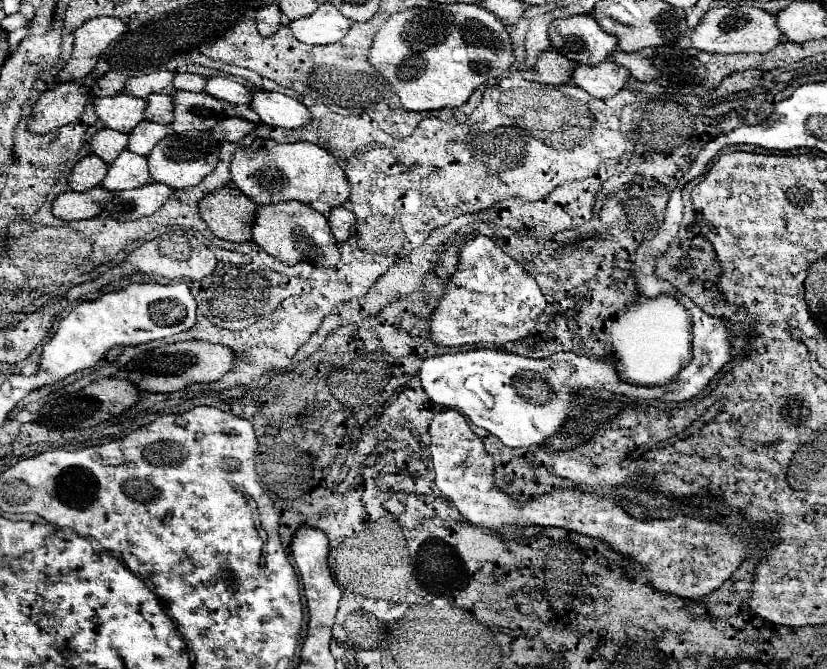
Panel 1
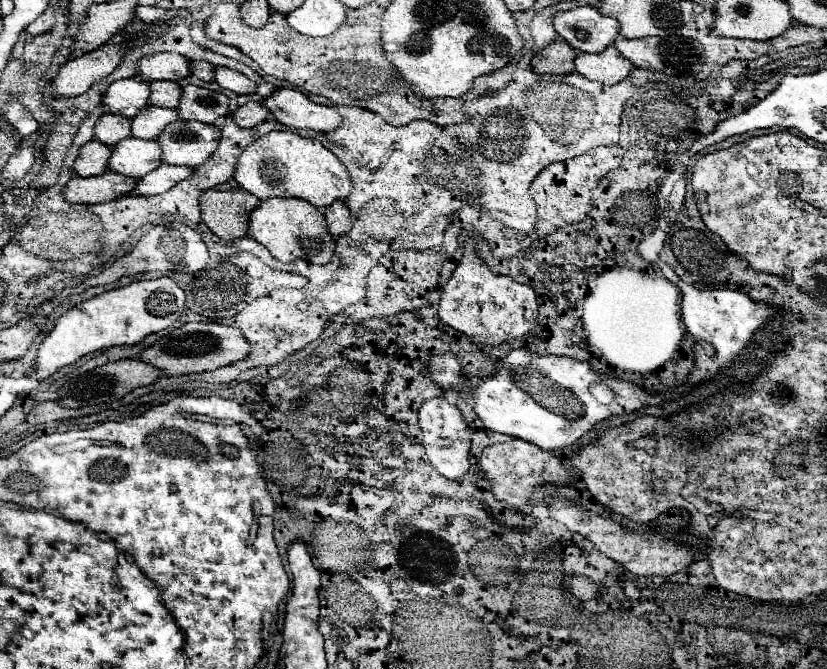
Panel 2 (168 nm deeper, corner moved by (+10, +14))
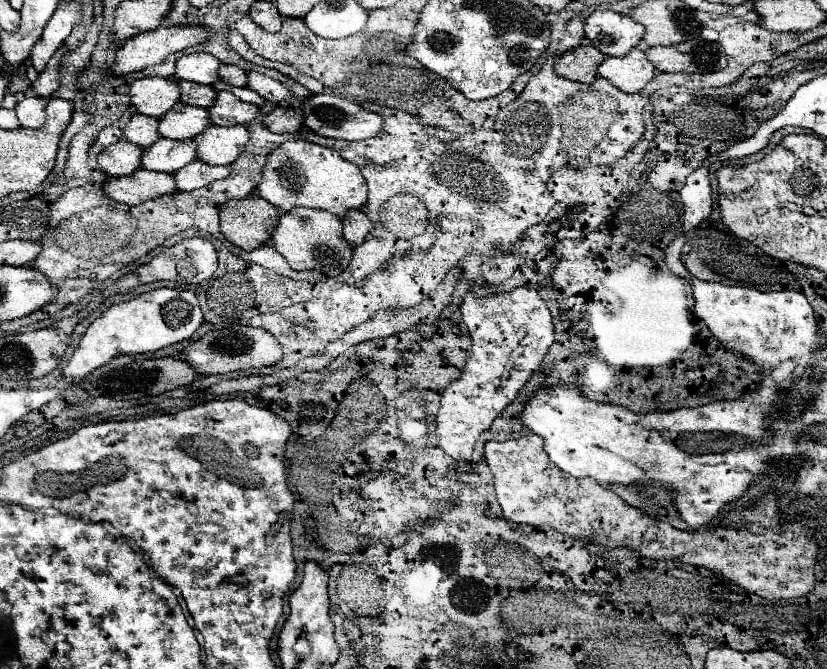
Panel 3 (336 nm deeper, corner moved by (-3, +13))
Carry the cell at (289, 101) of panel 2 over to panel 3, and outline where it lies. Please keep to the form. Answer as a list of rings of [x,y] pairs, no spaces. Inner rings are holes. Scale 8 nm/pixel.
[[[313,95],[313,97],[309,97],[303,105],[303,113],[305,113],[305,125],[323,137],[359,141],[359,139],[375,137],[383,129],[383,117],[381,115],[367,111],[361,105],[351,103],[349,99],[343,99],[337,95]]]

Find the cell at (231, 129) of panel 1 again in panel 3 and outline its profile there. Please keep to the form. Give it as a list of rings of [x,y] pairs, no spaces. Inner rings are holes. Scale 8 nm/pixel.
[[[275,107],[269,115],[265,115],[267,129],[273,133],[297,133],[303,125],[303,109],[301,107]]]

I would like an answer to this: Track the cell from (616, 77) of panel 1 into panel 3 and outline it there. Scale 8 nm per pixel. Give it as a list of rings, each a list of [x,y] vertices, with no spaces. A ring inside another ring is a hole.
[[[637,47],[631,49],[625,57],[607,57],[599,65],[599,75],[625,93],[641,91],[655,77],[655,73],[657,71],[647,61],[645,51]]]

